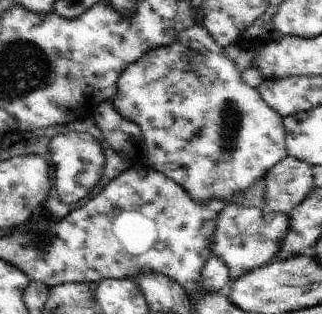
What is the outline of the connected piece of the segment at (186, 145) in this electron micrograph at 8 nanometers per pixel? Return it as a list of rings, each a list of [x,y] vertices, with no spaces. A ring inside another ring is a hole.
[[[203,26],[182,30],[171,46],[154,48],[129,65],[117,86],[112,107],[141,129],[148,165],[175,181],[198,205],[212,200],[232,203],[235,195],[246,192],[287,156],[284,118],[263,101],[256,88],[245,84],[237,65]]]

